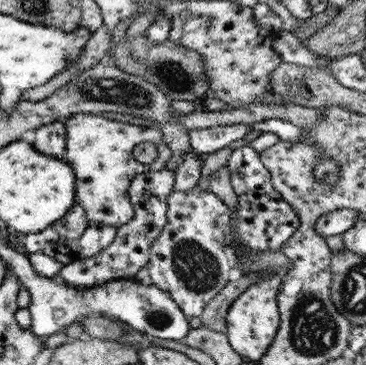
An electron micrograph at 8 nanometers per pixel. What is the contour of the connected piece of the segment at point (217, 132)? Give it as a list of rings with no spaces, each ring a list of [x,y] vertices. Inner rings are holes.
[[[232,124],[230,126],[214,126],[212,128],[198,128],[198,130],[189,130],[191,148],[201,157],[206,157],[216,150],[222,150],[230,146],[231,142],[244,138],[248,130],[244,125]]]

